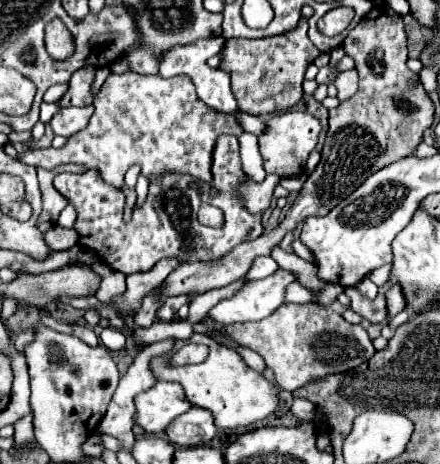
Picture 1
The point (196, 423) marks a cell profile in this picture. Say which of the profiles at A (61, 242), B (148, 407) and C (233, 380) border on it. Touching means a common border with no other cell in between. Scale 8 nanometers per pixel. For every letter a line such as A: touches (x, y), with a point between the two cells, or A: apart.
A: apart
B: touches (176, 417)
C: touches (210, 412)

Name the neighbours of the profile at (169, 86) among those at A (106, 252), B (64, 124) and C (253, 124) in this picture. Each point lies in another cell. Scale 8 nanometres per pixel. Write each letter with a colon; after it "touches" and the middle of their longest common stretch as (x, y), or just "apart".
A: touches (212, 158)
B: touches (88, 121)
C: touches (239, 123)

